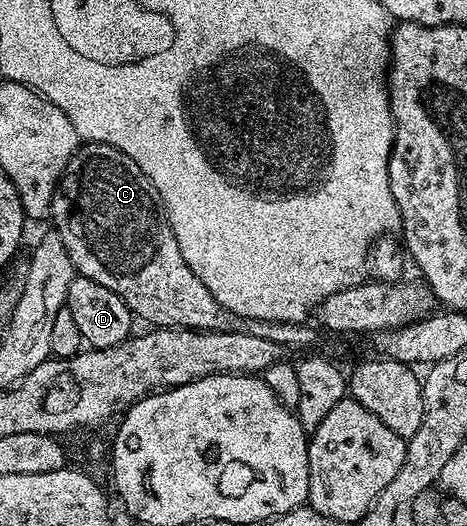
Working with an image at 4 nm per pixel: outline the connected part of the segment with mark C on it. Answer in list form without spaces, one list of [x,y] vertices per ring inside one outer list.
[[[83,143],[77,148],[58,180],[49,219],[54,220],[53,231],[60,234],[64,250],[68,250],[68,258],[72,258],[75,273],[92,278],[92,282],[100,282],[100,286],[108,286],[112,294],[120,294],[135,317],[139,321],[147,320],[150,323],[147,325],[154,328],[193,328],[199,332],[243,332],[253,334],[255,338],[268,338],[268,342],[298,348],[308,348],[322,340],[323,333],[310,322],[285,324],[271,320],[246,320],[221,308],[216,298],[212,298],[208,286],[204,286],[188,262],[184,262],[184,254],[180,254],[180,246],[166,219],[162,200],[144,170],[140,170],[128,154],[110,144]]]

